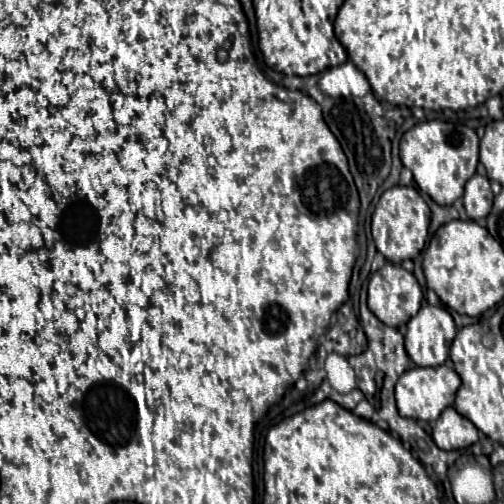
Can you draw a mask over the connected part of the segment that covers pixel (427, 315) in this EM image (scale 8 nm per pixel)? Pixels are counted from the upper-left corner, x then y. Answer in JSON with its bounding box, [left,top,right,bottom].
[405,305,457,367]

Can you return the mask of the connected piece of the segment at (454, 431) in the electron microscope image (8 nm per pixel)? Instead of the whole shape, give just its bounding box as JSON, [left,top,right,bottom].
[433,407,477,451]

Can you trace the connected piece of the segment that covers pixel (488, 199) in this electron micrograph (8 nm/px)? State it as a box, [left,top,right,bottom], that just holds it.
[463,175,493,221]

